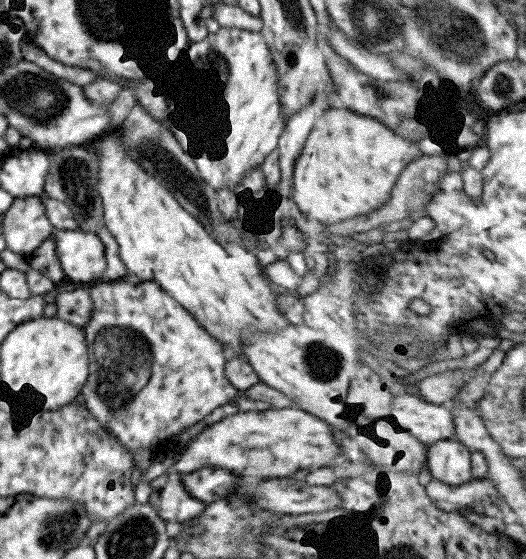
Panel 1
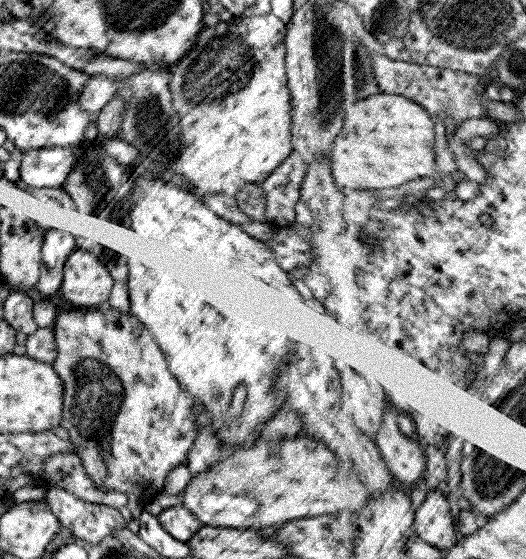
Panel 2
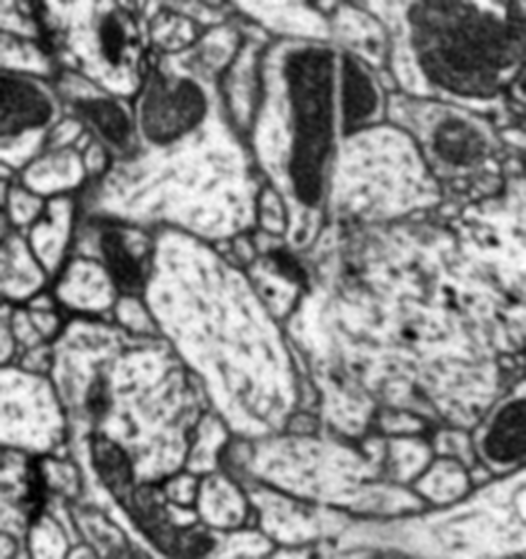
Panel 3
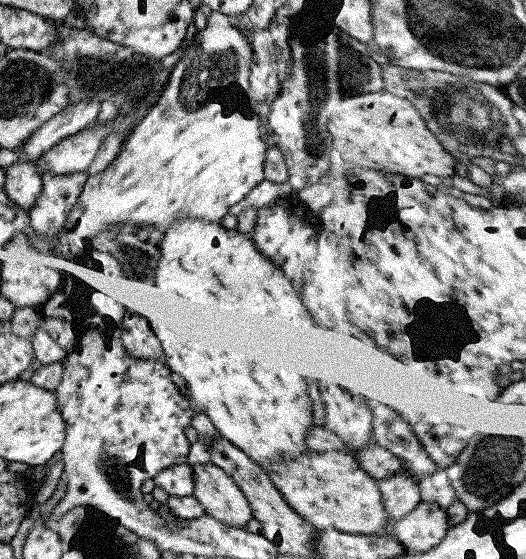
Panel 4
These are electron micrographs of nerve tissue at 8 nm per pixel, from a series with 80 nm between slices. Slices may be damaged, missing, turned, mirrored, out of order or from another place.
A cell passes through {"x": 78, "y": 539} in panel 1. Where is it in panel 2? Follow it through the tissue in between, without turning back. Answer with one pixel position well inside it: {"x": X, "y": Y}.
{"x": 24, "y": 530}

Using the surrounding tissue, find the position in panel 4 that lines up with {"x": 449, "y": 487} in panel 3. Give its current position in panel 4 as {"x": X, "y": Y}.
{"x": 431, "y": 527}

